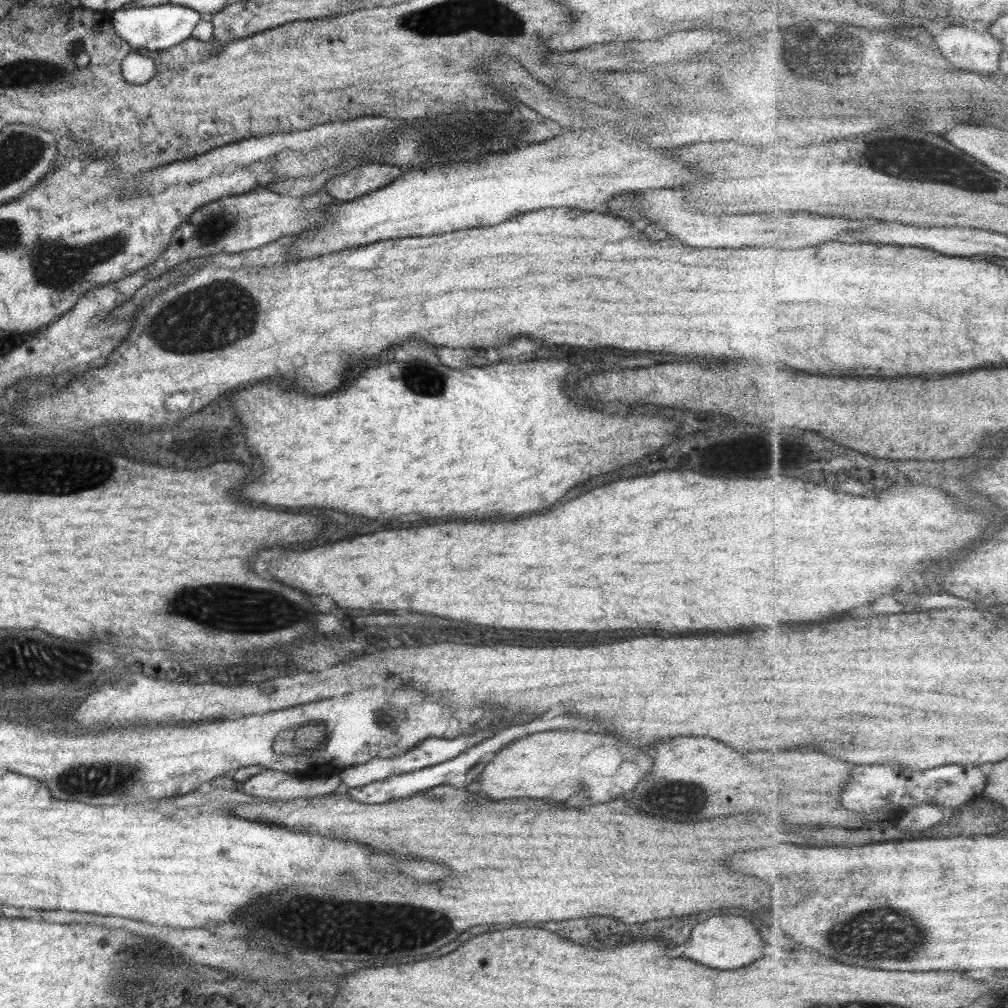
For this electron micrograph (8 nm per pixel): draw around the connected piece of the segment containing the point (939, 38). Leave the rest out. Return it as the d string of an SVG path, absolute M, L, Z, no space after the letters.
M949 25L934 37L934 41L942 55L959 68L982 74L996 74L1000 71L1004 44L988 30L979 32L965 26Z

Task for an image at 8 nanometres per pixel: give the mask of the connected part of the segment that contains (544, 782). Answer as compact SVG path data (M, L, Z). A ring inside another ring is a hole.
M551 730L525 736L517 742L507 744L497 754L491 754L475 781L479 784L479 793L489 800L533 798L533 800L551 800L567 808L578 808L617 799L617 796L631 790L649 770L651 758L641 754L637 748L631 748L628 742L621 742L619 738L609 738L601 734L583 734L575 730Z

